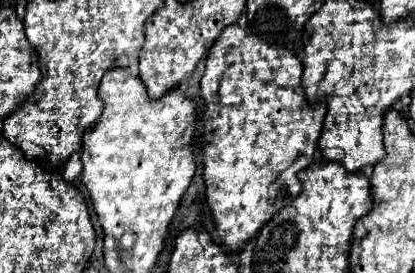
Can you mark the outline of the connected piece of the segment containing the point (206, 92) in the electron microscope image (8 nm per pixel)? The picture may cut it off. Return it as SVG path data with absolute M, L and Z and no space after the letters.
M237 23L223 29L223 33L219 35L219 41L215 41L215 45L211 47L211 53L207 53L205 75L201 79L201 99L207 103L207 111L203 113L203 135L199 137L199 145L203 149L203 165L205 165L203 179L205 179L205 185L207 185L207 203L209 203L209 209L213 213L213 217L215 217L217 235L219 235L221 243L227 247L227 251L231 251L231 253L239 251L251 237L257 235L257 231L265 225L265 221L269 221L277 211L281 211L285 205L289 205L299 195L301 183L297 179L297 173L301 169L309 167L313 157L315 157L317 139L321 137L323 117L325 117L327 107L325 105L309 105L309 101L305 97L305 91L301 87L301 75L303 75L303 63L297 59L295 53L291 53L283 45L267 45L263 39L259 39L249 29L237 27Z

